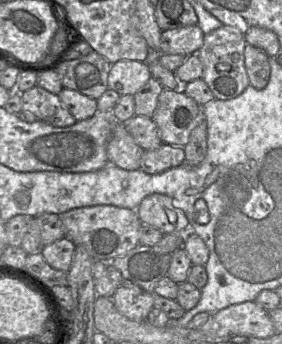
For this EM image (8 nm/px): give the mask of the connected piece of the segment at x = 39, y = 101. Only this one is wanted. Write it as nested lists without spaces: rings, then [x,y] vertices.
[[[35,85],[21,94],[21,110],[32,112],[37,120],[55,127],[67,127],[77,121],[62,105],[58,95]]]

